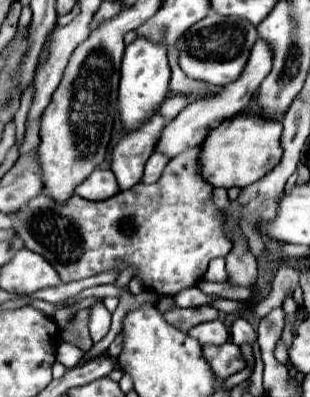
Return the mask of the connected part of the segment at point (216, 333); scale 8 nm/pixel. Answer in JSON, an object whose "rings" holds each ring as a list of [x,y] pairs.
{"rings":[[[219,319],[198,324],[198,326],[194,326],[188,334],[190,334],[192,338],[196,338],[202,346],[206,346],[206,344],[220,346],[220,344],[224,344],[229,338],[226,326],[222,324]]]}

